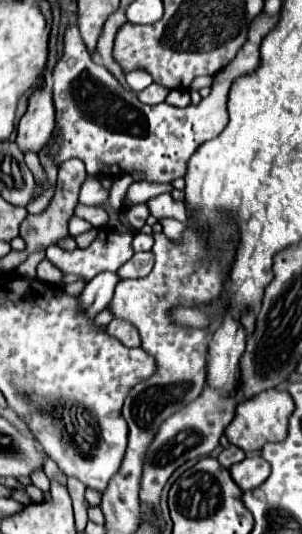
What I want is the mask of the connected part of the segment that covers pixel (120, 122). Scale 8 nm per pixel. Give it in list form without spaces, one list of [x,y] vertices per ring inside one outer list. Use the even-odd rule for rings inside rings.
[[[69,23],[67,29],[65,29],[65,37],[63,37],[63,57],[57,61],[57,65],[55,65],[55,69],[53,69],[53,101],[55,101],[55,109],[57,109],[57,127],[61,129],[61,133],[59,133],[59,137],[57,137],[55,145],[53,145],[53,159],[57,159],[57,163],[61,165],[63,161],[77,157],[77,159],[81,159],[81,161],[85,163],[87,173],[93,173],[93,175],[99,175],[99,173],[101,173],[101,175],[107,175],[107,177],[117,177],[117,175],[131,173],[131,171],[137,171],[137,169],[139,169],[139,171],[145,173],[145,181],[173,183],[175,179],[185,177],[185,173],[187,173],[185,167],[187,167],[191,155],[199,149],[199,145],[205,143],[205,141],[209,141],[209,139],[213,139],[213,137],[217,137],[217,135],[225,129],[225,125],[227,125],[227,93],[229,93],[229,87],[231,87],[231,81],[233,81],[233,79],[235,79],[235,77],[225,79],[225,75],[221,73],[219,79],[217,79],[217,83],[211,87],[211,95],[205,97],[197,107],[195,107],[195,105],[189,105],[189,107],[185,107],[185,109],[179,109],[179,107],[171,107],[171,105],[167,105],[167,103],[145,105],[145,103],[141,103],[133,93],[125,91],[125,89],[119,85],[119,81],[117,81],[103,65],[97,65],[97,63],[91,61],[91,55],[89,55],[89,51],[87,51],[87,47],[85,47],[85,43],[83,43],[83,37],[81,37],[81,31],[79,31],[79,25],[77,25],[77,23]]]

